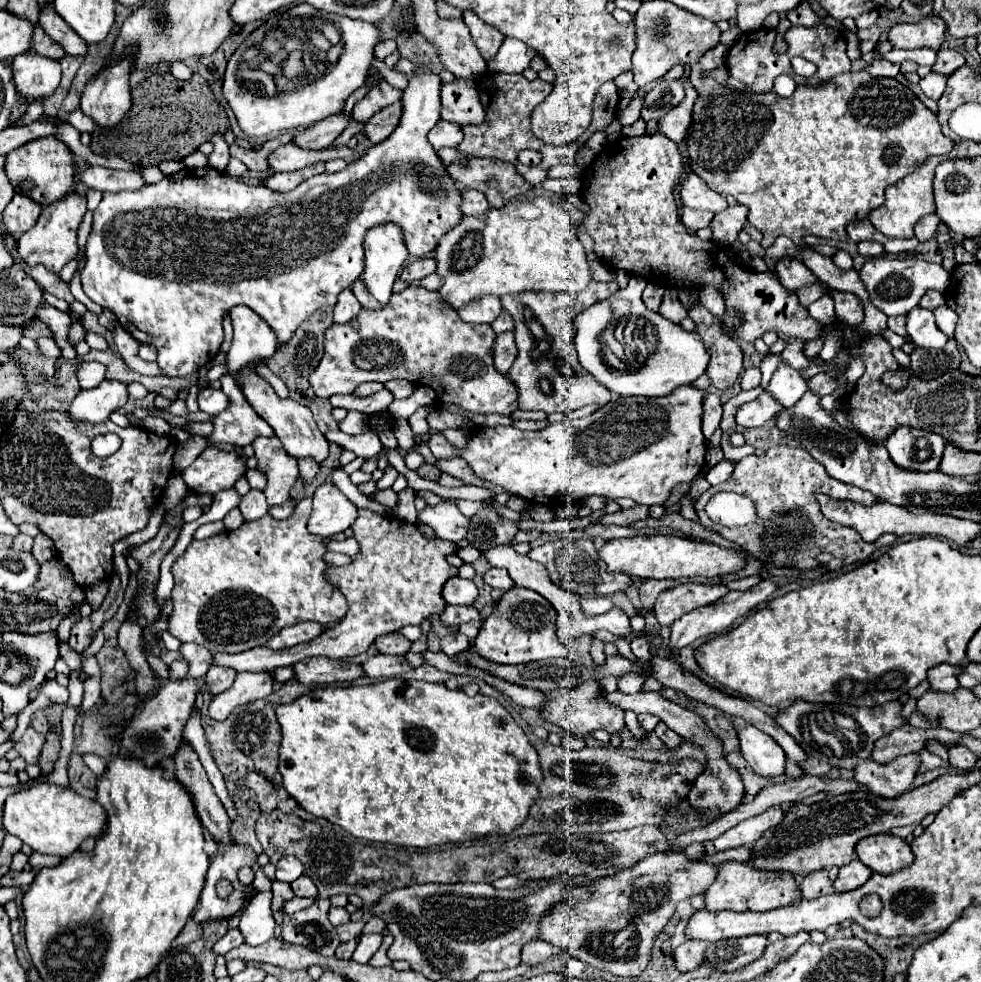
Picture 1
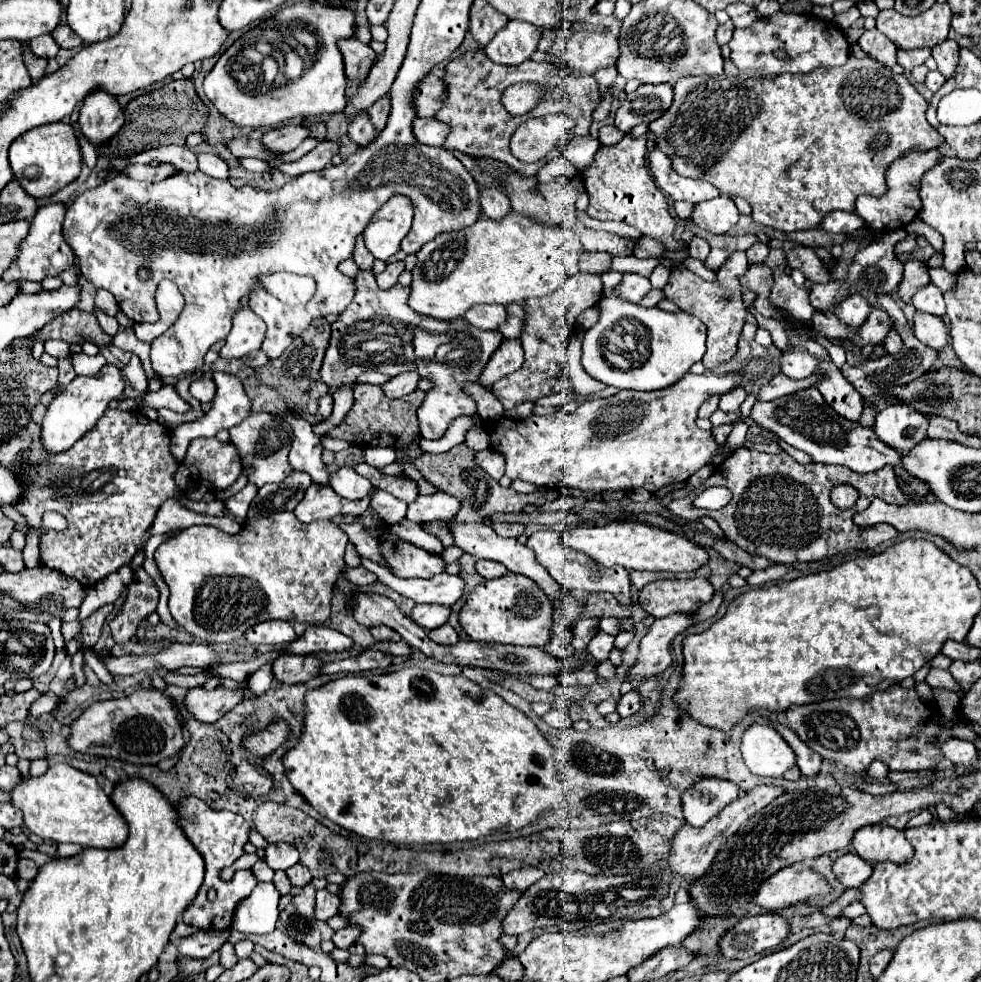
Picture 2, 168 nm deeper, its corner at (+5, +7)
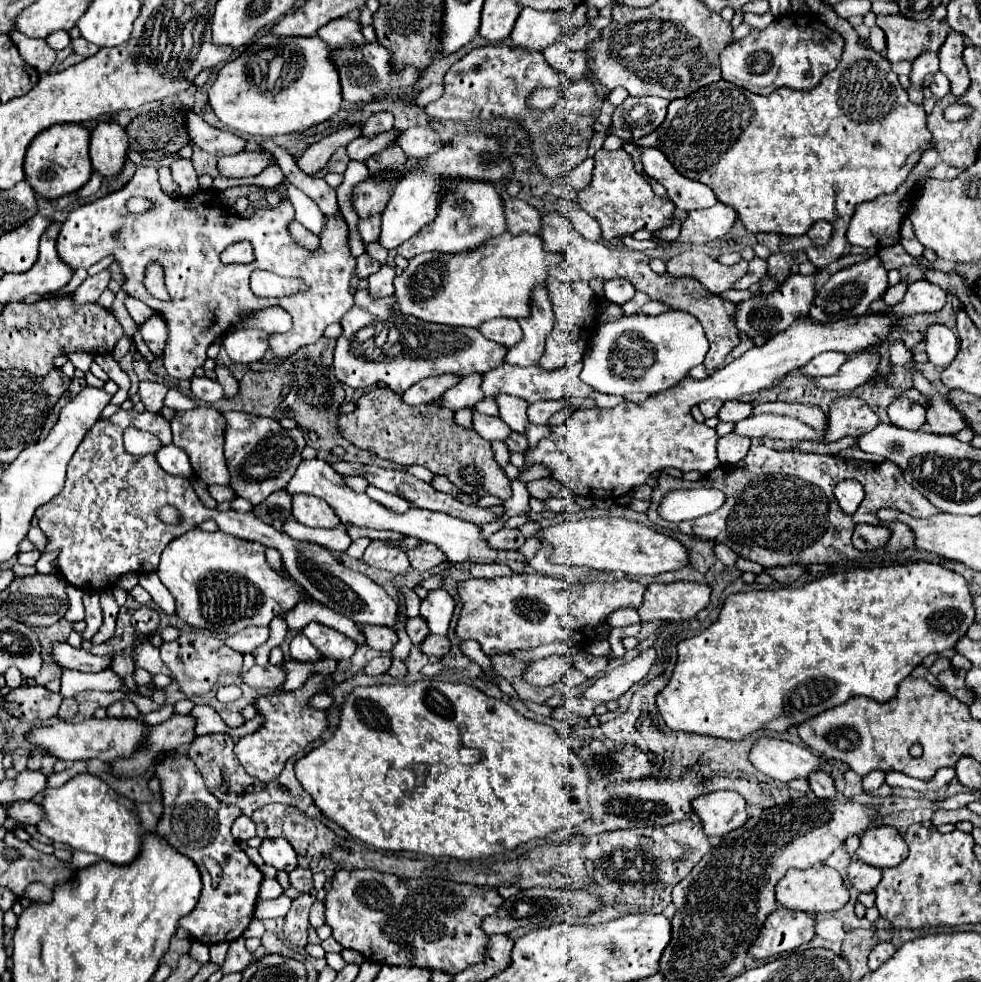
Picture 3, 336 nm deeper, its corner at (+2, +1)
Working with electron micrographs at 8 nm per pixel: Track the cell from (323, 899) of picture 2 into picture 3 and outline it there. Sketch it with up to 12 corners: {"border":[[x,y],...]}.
{"border":[[316,901],[310,911],[310,925],[324,925],[324,903]]}

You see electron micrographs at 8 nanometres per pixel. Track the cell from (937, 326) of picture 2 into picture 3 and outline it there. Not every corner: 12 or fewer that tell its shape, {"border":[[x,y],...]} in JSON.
{"border":[[944,325],[926,331],[930,363],[948,367],[958,355],[958,337]]}

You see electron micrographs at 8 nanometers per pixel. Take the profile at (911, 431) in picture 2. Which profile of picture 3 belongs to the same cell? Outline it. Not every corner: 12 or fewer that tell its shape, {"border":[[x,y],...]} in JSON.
{"border":[[908,397],[888,407],[888,417],[904,429],[920,429],[926,409]]}

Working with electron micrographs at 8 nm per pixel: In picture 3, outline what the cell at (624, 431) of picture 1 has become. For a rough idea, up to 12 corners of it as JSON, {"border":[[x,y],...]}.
{"border":[[798,319],[704,381],[576,409],[526,463],[612,499],[676,467],[720,465],[694,405],[770,387],[824,351],[854,355],[902,321]]}

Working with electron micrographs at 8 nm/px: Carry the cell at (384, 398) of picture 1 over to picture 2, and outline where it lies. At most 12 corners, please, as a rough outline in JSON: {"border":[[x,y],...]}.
{"border":[[415,371],[389,379],[381,389],[397,399],[415,391],[419,375]]}

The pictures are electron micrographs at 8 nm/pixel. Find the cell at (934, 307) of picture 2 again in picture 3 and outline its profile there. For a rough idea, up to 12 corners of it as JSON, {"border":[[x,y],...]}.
{"border":[[926,279],[908,285],[904,299],[886,307],[880,299],[870,309],[880,313],[936,313],[946,291]]}

